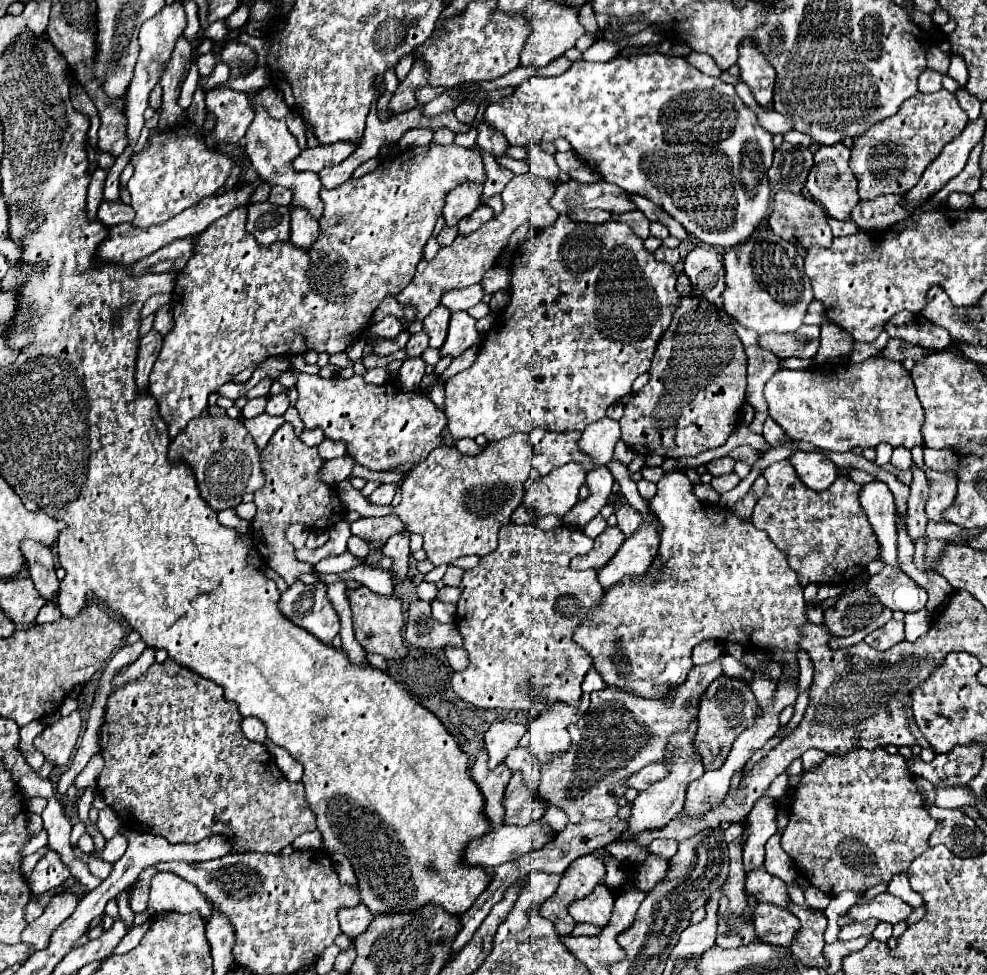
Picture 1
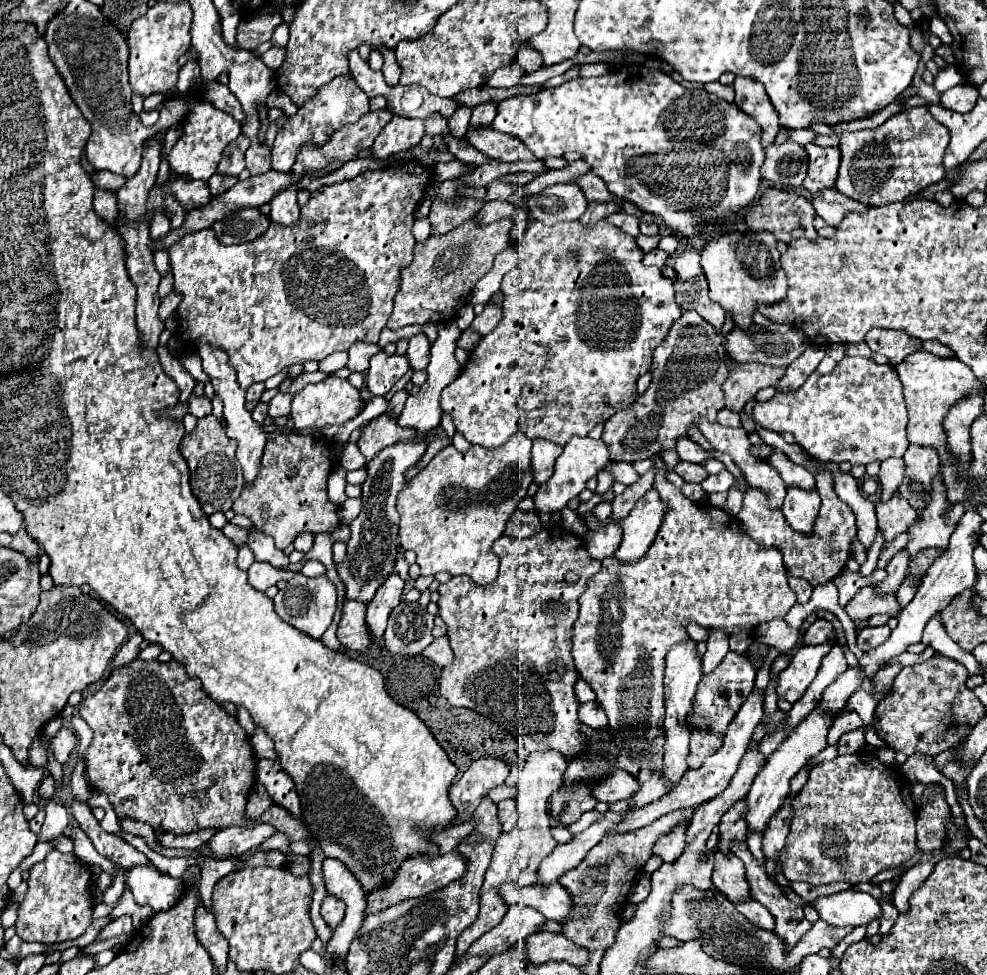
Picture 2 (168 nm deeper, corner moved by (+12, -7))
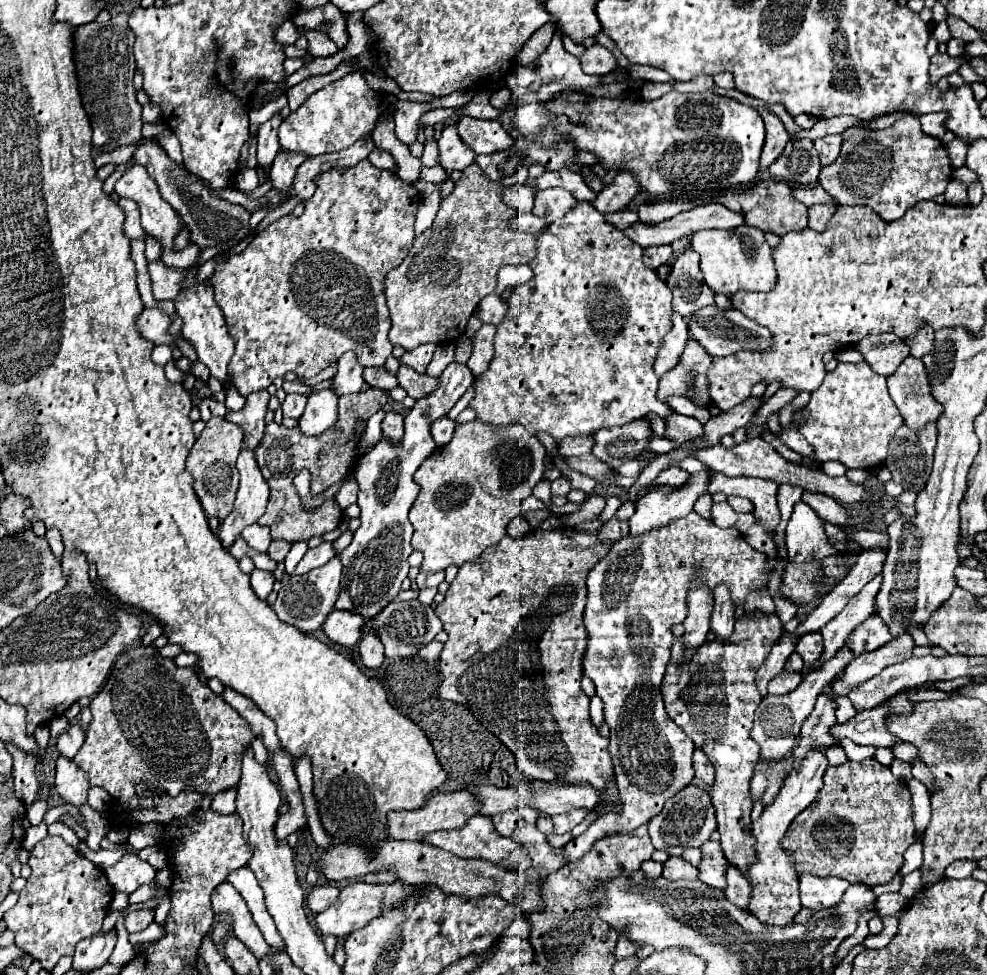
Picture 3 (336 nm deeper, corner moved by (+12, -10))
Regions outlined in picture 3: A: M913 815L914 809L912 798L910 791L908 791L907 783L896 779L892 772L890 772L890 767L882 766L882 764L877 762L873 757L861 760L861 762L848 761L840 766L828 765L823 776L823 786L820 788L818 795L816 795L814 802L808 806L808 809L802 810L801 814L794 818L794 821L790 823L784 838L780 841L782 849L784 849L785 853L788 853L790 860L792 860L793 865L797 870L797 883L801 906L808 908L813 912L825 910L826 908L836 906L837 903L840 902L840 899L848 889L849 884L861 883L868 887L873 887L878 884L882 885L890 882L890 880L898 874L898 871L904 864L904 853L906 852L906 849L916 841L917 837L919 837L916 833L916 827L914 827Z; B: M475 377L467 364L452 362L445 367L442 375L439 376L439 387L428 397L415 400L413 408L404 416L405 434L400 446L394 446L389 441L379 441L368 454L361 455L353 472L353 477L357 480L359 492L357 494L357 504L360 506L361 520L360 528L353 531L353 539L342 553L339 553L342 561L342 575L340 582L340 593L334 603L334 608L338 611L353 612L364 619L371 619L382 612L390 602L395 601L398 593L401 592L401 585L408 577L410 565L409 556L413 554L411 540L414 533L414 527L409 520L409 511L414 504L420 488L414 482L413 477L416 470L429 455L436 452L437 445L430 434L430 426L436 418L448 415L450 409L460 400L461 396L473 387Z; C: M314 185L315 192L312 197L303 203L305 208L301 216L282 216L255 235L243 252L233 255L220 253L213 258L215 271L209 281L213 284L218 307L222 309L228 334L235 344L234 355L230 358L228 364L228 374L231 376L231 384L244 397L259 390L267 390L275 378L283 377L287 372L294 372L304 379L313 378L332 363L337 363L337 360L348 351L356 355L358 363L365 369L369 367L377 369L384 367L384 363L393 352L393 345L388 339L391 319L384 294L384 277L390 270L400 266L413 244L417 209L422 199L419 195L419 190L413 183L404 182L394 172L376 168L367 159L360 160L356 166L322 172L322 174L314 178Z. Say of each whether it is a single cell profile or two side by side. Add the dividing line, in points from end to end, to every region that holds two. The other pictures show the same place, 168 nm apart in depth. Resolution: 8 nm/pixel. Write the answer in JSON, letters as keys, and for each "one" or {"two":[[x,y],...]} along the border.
{"A":{"two":[[797,873],[802,871],[821,877],[840,877],[849,883]]},"B":"one","C":"one"}

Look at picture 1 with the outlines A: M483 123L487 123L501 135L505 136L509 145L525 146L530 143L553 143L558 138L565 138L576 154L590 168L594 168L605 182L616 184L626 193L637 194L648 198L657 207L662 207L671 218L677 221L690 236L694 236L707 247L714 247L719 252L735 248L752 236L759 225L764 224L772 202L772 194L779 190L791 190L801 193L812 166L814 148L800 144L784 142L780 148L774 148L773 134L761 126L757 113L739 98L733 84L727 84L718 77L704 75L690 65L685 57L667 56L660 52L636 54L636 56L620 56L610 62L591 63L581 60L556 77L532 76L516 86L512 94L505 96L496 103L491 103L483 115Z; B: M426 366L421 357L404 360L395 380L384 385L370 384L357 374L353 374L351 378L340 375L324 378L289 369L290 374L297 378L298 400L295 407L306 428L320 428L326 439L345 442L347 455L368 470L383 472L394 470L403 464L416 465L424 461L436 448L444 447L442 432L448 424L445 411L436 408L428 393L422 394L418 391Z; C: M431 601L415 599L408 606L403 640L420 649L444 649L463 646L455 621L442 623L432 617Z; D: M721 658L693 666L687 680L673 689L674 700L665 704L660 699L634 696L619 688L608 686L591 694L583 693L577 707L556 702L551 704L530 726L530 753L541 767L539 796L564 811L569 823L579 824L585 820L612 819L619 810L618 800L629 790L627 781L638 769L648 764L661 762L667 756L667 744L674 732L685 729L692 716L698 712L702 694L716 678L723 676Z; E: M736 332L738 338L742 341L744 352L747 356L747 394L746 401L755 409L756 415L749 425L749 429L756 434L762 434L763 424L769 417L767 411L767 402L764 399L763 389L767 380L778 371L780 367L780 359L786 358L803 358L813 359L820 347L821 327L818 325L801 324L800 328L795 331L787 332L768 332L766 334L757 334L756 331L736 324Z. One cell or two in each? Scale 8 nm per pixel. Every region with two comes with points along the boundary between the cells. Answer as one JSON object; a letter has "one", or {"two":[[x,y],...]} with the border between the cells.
{"A":{"two":[[775,148],[772,155],[772,163],[767,170],[768,184],[772,193]]},"B":{"two":[[395,378],[397,385],[402,390],[417,391]]},"C":"one","D":{"two":[[591,694],[587,709],[567,728],[570,736],[568,747],[552,755],[542,767]]},"E":{"two":[[758,334],[756,342],[764,349],[768,349],[779,359]]}}

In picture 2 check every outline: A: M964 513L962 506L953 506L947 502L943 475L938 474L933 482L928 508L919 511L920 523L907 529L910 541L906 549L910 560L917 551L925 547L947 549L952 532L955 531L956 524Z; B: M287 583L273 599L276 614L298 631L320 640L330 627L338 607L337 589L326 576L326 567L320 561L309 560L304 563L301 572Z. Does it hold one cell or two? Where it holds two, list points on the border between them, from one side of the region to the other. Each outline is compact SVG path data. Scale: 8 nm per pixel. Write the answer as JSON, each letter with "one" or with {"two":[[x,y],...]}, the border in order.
{"A":"one","B":{"two":[[301,571],[307,576],[325,576]]}}

